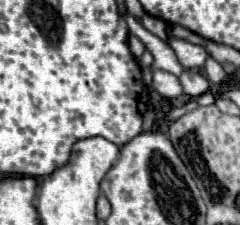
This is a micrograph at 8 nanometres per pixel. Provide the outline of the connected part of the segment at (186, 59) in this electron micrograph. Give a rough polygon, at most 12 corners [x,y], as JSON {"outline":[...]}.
{"outline":[[168,33],[168,45],[184,67],[204,67],[206,49]]}

